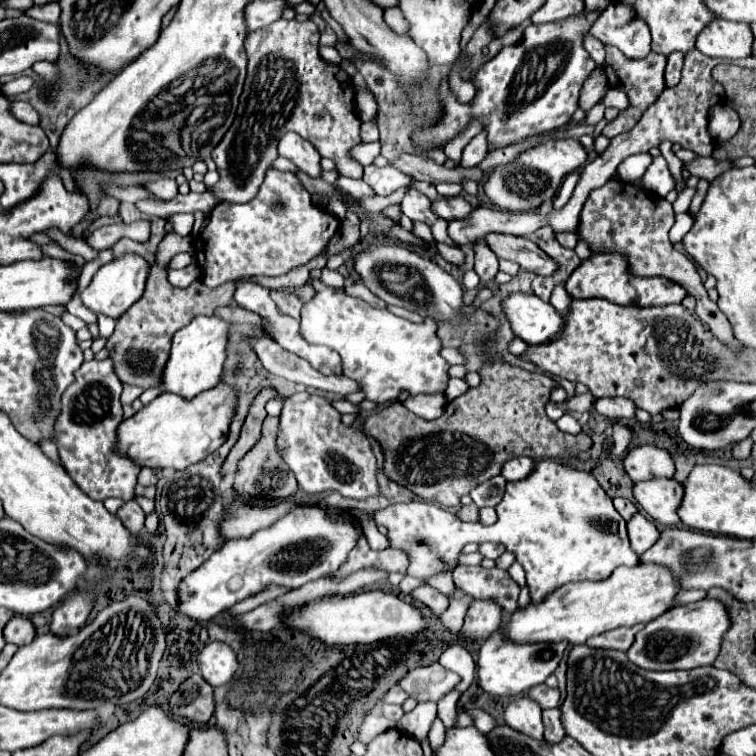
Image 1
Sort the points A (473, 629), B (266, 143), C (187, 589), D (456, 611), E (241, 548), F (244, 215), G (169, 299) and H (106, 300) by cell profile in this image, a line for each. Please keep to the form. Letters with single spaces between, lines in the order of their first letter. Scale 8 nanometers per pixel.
A
B
C E
D
F
G
H

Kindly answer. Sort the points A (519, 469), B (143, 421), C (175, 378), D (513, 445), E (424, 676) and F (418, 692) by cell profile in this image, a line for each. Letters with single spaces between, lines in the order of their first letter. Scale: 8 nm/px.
A
B
C
D
E F

